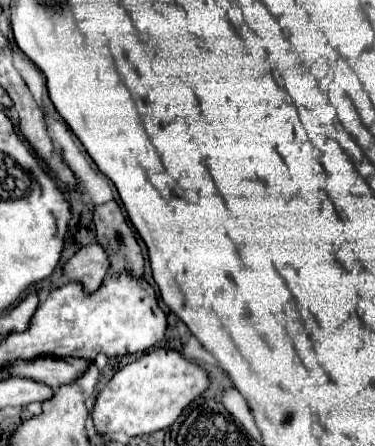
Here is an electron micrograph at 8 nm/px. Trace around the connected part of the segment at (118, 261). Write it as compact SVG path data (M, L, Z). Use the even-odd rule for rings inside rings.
M113 199L103 205L97 205L93 221L97 229L97 241L105 245L105 251L109 253L113 273L129 269L137 275L143 275L141 245L137 243L137 237L119 203Z

